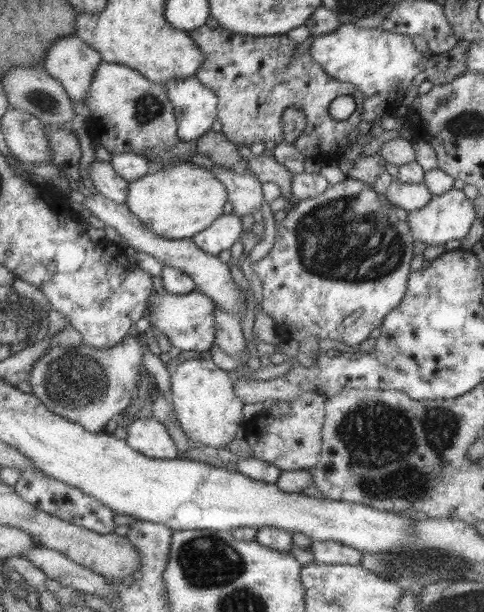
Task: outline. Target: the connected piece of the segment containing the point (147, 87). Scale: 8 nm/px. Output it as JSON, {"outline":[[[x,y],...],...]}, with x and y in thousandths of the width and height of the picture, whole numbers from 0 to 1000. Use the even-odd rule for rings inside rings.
{"outline":[[[205,101],[169,168],[184,176],[186,191],[180,196],[184,211],[205,212],[205,237],[229,252],[279,250],[295,255],[300,250],[308,255],[316,252],[324,265],[349,258],[384,261],[386,257],[395,258],[403,252],[403,232],[374,230],[366,224],[362,188],[339,139],[302,131],[275,111],[262,111],[254,105]]]}

